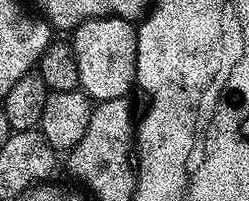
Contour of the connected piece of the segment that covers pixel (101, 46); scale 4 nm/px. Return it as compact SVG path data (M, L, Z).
M94 17L82 21L74 29L70 43L77 55L79 88L92 102L108 101L130 94L130 89L135 85L138 38L136 26L125 17Z

